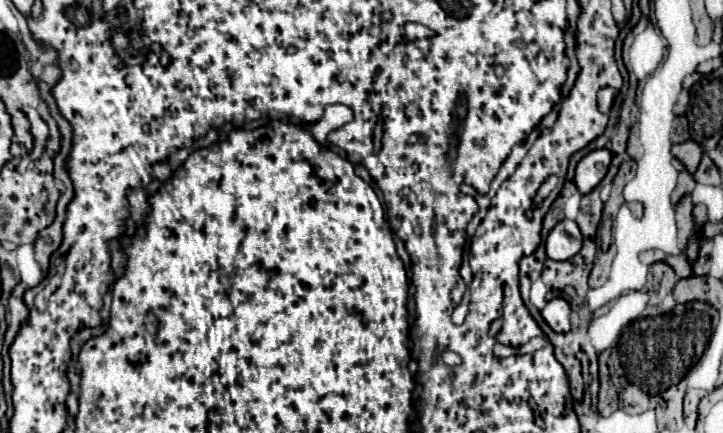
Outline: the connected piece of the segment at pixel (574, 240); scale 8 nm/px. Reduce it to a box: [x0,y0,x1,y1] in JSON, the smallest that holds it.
[547,220,581,260]

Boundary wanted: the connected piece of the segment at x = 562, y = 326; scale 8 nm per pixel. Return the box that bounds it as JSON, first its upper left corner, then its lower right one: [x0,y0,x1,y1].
[541,298,571,332]

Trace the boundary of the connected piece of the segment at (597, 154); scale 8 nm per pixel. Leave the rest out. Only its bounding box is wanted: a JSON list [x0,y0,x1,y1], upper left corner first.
[575,150,611,196]

